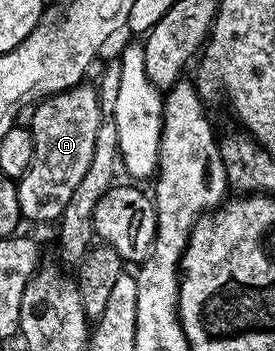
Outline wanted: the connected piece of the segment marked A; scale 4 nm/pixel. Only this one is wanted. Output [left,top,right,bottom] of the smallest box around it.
[17,83,105,221]

